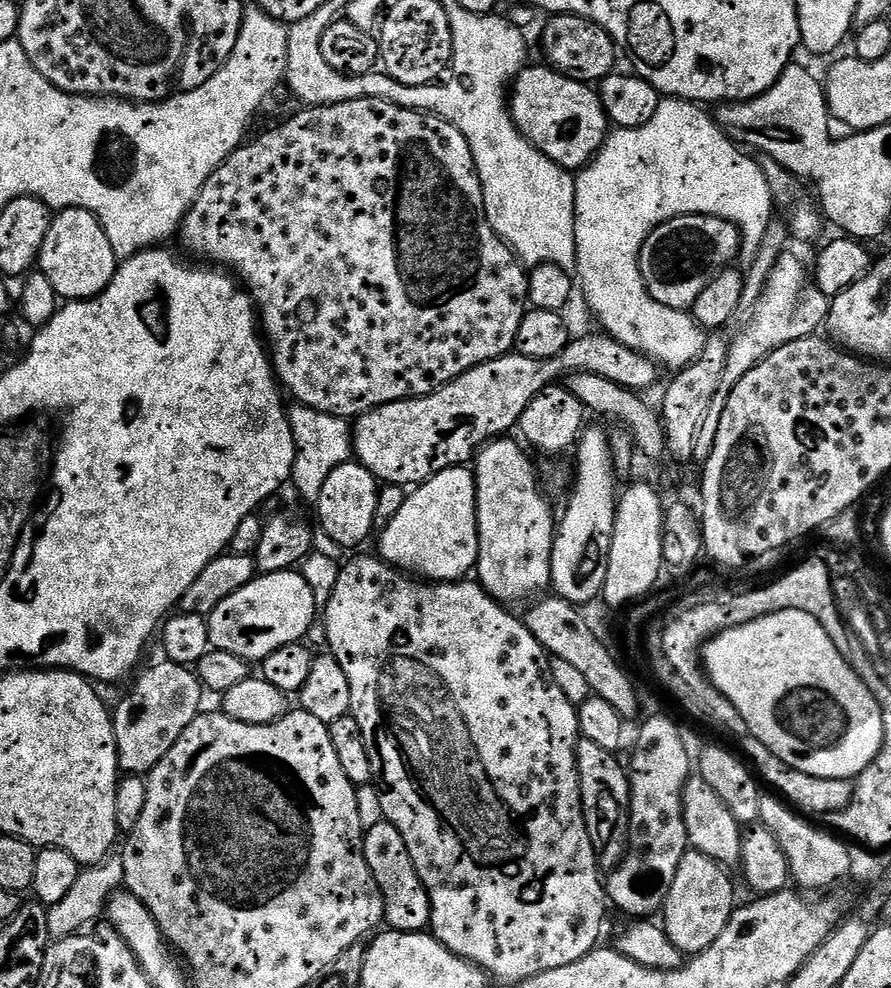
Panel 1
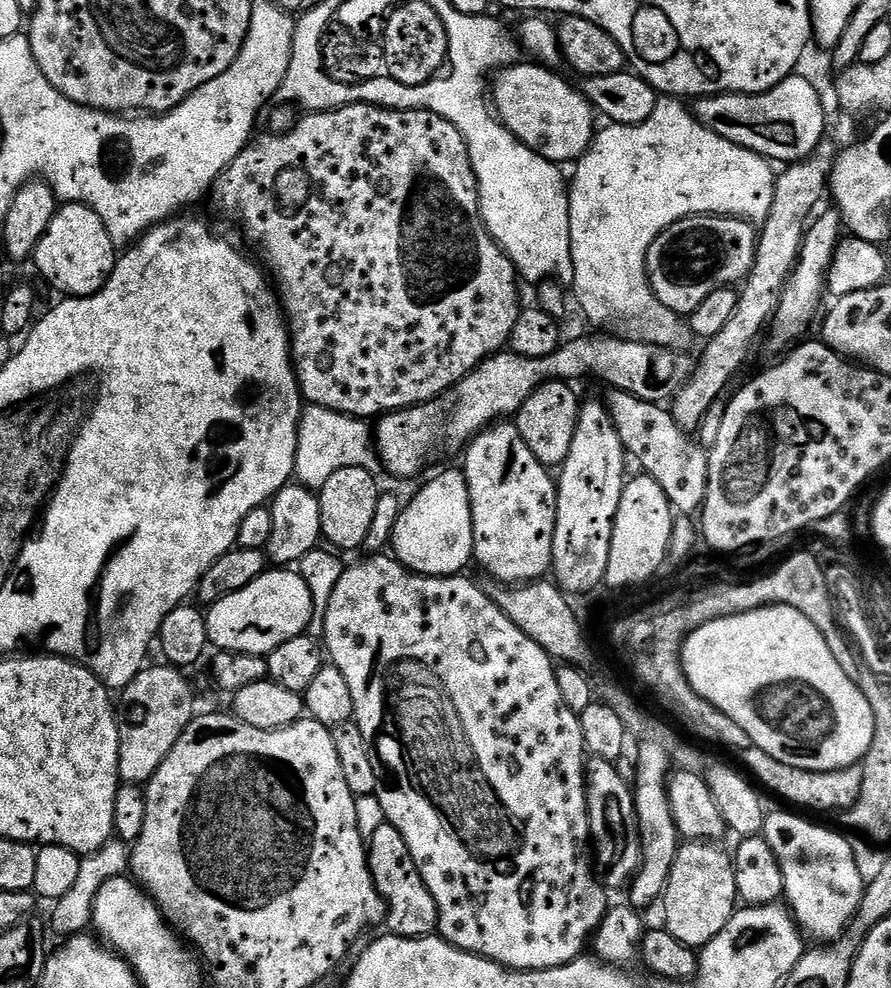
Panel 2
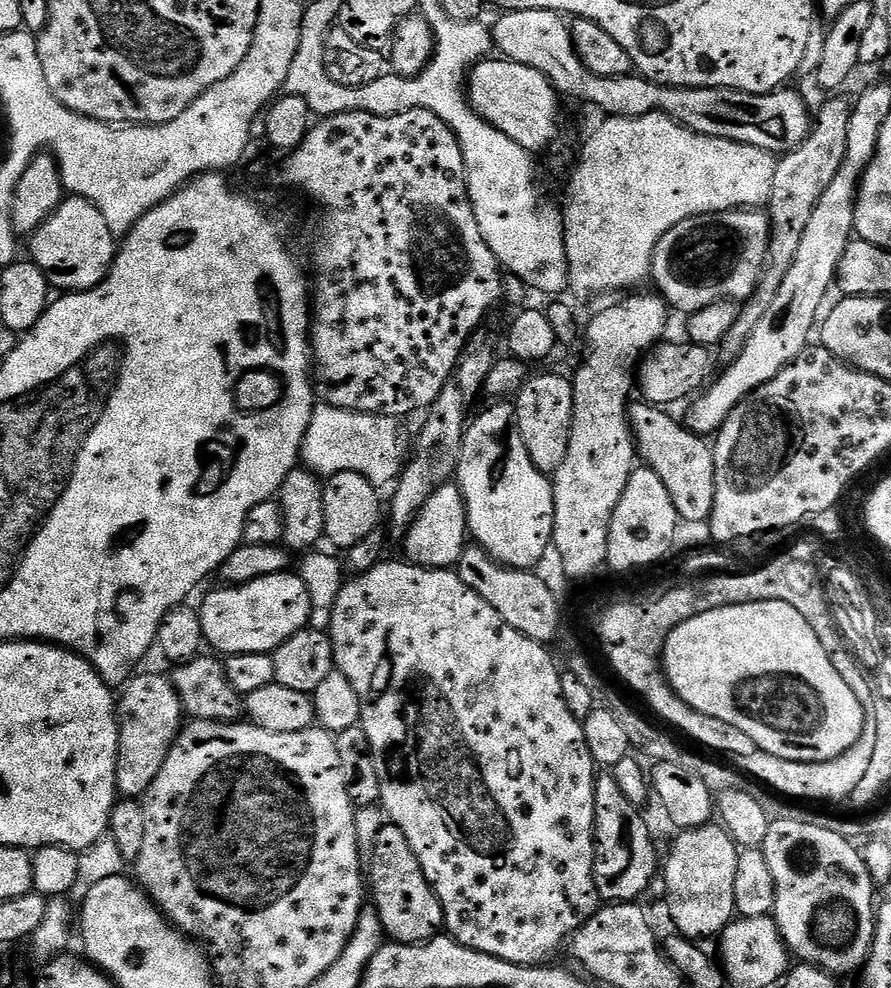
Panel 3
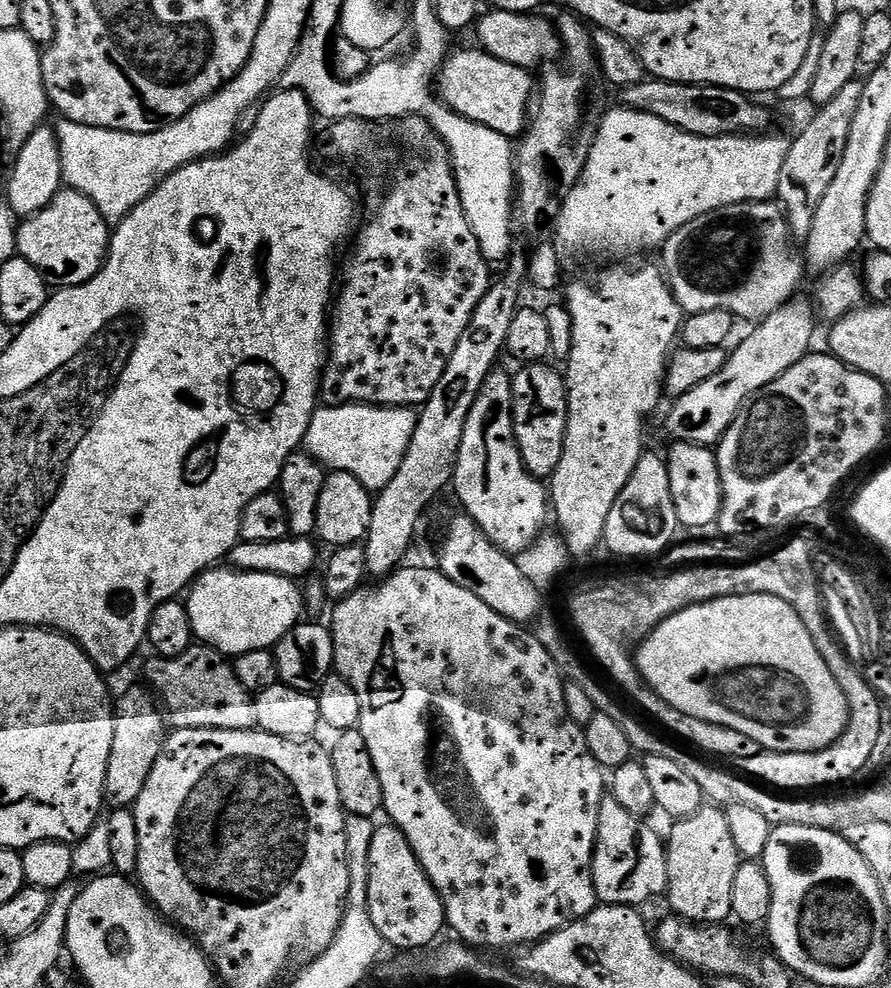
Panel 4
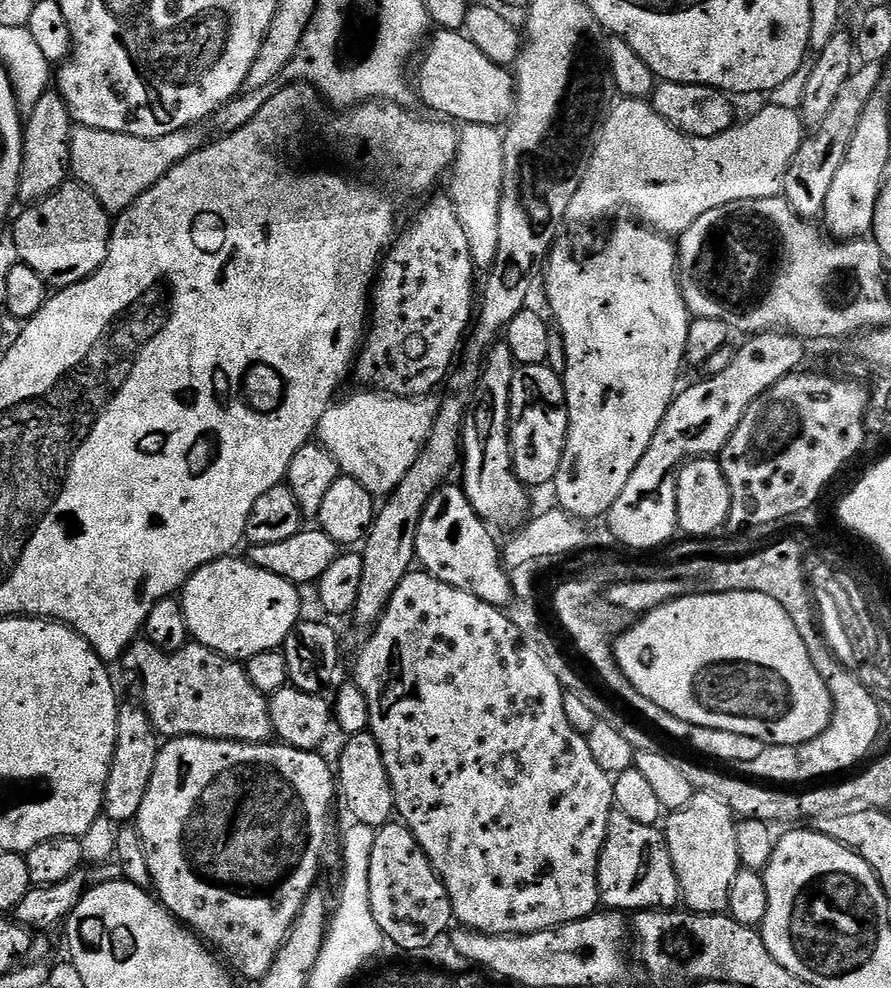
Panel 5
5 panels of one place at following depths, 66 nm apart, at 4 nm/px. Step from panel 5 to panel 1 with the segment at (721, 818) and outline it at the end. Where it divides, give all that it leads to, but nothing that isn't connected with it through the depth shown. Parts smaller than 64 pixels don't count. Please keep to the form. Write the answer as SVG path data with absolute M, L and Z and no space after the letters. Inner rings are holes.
M689 850L682 862L678 862L678 874L674 874L670 894L664 900L662 927L670 942L674 942L674 946L689 957L698 956L711 946L714 938L726 930L726 922L730 922L737 907L736 892L732 889L728 872L725 865L695 850Z

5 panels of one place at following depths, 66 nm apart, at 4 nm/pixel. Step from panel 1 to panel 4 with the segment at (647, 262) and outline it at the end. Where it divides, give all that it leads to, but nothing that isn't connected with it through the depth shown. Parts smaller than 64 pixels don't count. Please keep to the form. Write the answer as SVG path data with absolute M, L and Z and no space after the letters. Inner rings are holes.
M754 200L746 204L731 204L702 218L694 218L694 222L686 222L686 226L674 230L674 234L664 241L659 249L658 264L685 313L726 310L737 321L759 322L797 295L796 287L806 268L797 249L796 252L792 249L792 243L794 237L788 231L788 220L779 203Z

